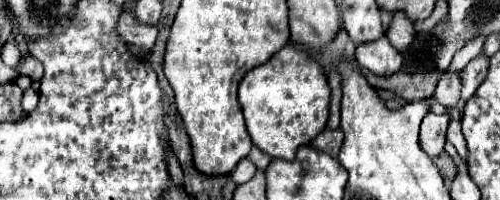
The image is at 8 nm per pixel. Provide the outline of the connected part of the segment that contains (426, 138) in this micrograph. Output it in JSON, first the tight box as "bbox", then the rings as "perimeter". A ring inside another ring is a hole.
{"bbox":[419,115,451,157],"perimeter":[[[425,115],[423,117],[419,141],[429,157],[435,157],[443,151],[445,133],[447,133],[449,123],[451,123],[449,115]]]}

